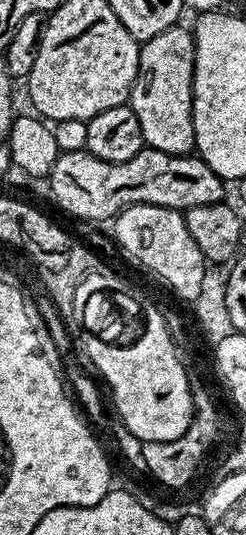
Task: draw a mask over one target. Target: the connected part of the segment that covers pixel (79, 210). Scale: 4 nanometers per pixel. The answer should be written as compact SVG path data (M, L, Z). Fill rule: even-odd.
M145 146L130 161L102 161L87 149L78 153L62 153L56 158L46 183L52 186L56 203L76 219L115 220L130 205L158 205L185 213L211 203L224 203L225 180L195 154L171 155Z

